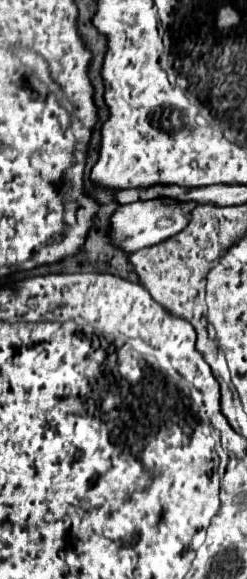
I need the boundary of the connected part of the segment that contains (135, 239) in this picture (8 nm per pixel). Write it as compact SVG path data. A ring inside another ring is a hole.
M154 198L154 200L146 200L146 202L132 202L128 206L120 206L110 224L112 224L112 242L114 246L126 250L126 252L136 252L140 248L146 248L146 246L152 246L152 244L158 244L174 234L178 234L180 230L184 230L190 222L190 212L196 208L198 204L196 202L178 202L178 200L170 200L170 198ZM162 216L168 216L174 220L174 224L170 228L164 228L164 230L158 230L156 228L156 222L158 218Z

